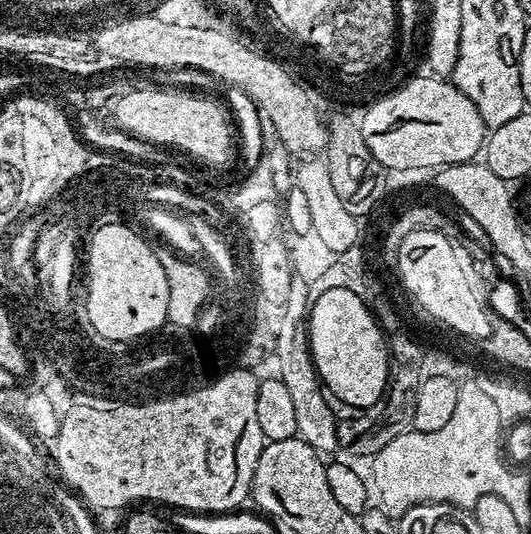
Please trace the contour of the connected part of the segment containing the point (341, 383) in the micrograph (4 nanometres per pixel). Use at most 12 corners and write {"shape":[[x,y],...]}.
{"shape":[[352,290],[309,306],[321,383],[361,411],[388,389],[388,349]]}

